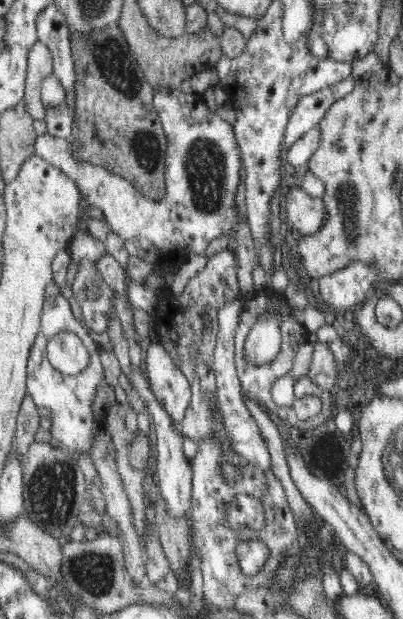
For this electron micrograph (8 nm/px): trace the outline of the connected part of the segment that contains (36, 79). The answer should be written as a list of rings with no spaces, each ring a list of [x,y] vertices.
[[[37,41],[28,51],[27,77],[25,78],[24,107],[32,119],[43,120],[44,107],[39,102],[40,86],[44,77],[53,72],[53,56],[48,47]]]

